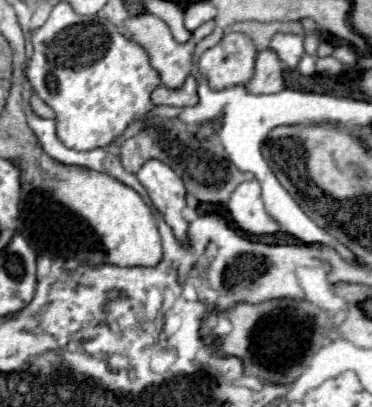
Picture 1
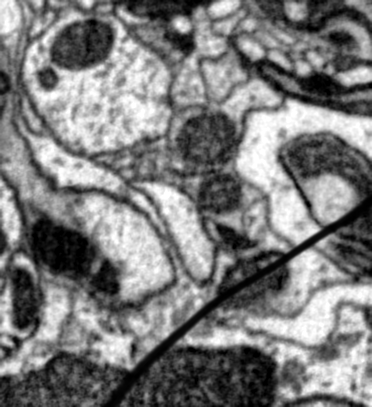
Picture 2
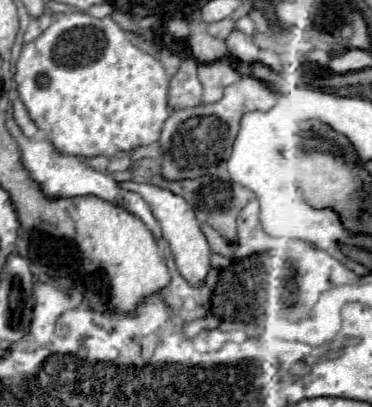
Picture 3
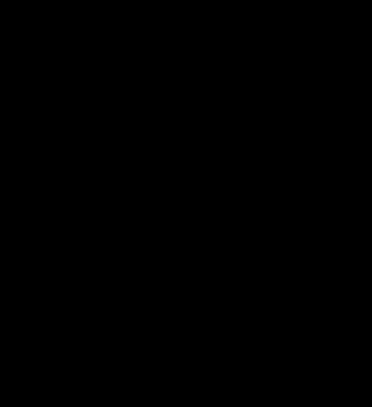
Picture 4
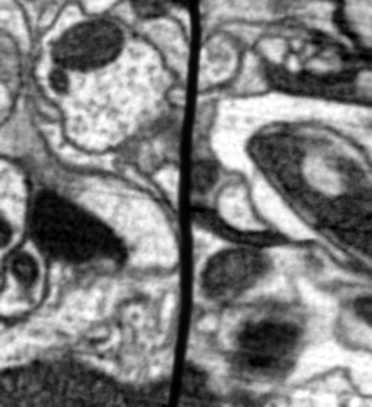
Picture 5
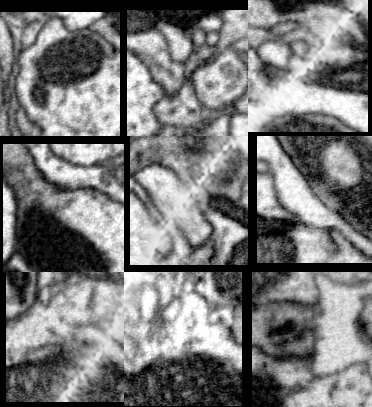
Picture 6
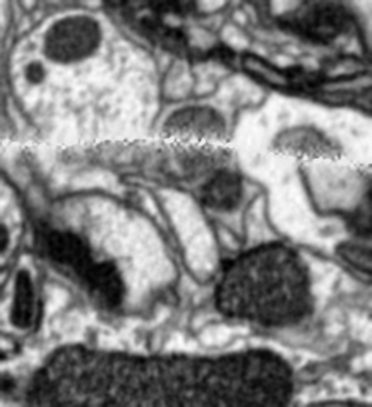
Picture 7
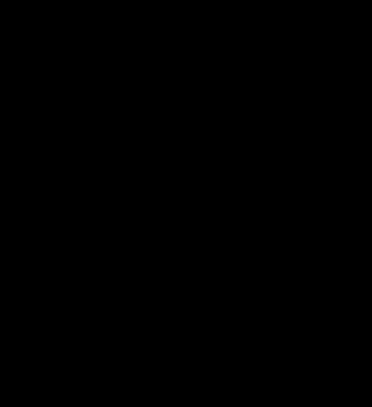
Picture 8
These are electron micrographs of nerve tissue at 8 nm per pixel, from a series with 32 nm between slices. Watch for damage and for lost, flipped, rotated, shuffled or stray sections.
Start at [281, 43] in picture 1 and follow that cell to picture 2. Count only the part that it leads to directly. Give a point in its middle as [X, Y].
[281, 62]

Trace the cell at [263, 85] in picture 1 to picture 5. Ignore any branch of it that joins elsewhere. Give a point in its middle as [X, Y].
[252, 80]

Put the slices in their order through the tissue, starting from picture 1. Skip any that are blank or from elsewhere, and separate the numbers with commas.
1, 5, 6, 2, 3, 7

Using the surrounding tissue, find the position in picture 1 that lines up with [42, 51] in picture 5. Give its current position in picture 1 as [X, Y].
[33, 51]

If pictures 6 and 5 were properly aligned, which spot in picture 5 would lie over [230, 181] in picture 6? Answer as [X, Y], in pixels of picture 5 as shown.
[206, 193]

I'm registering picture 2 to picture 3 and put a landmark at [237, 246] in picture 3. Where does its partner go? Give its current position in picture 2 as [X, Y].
[244, 246]

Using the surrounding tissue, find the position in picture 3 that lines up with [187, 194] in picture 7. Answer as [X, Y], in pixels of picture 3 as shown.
[180, 200]

